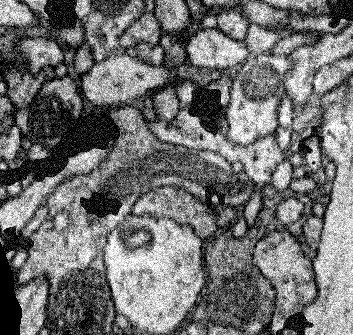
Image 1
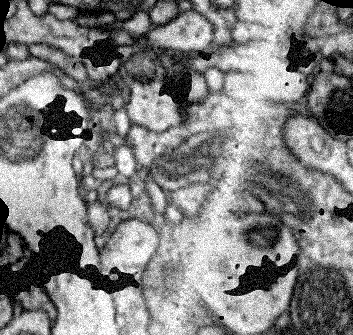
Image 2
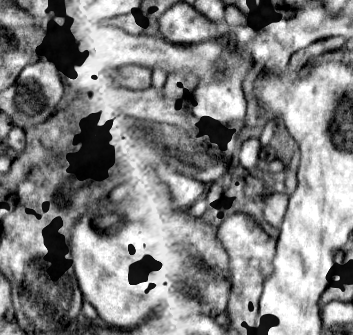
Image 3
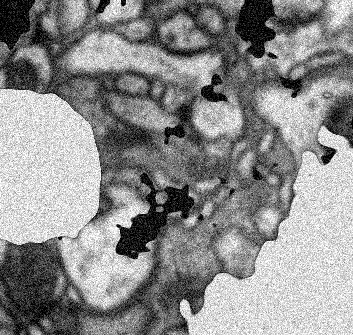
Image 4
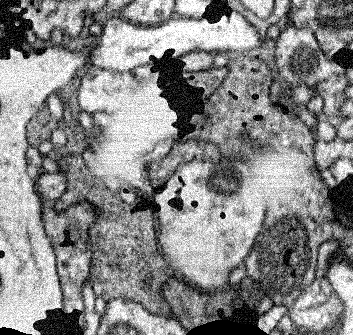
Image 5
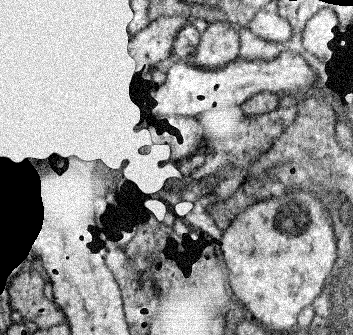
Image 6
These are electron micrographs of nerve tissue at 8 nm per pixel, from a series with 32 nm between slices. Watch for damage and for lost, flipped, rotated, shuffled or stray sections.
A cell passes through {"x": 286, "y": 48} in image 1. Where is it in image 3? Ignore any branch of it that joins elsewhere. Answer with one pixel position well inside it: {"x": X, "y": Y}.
{"x": 181, "y": 25}

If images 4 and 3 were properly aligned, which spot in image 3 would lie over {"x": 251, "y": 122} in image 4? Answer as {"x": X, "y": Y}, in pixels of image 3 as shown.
{"x": 253, "y": 110}

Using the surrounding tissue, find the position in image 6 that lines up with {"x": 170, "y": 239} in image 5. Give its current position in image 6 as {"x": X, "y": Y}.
{"x": 238, "y": 282}

